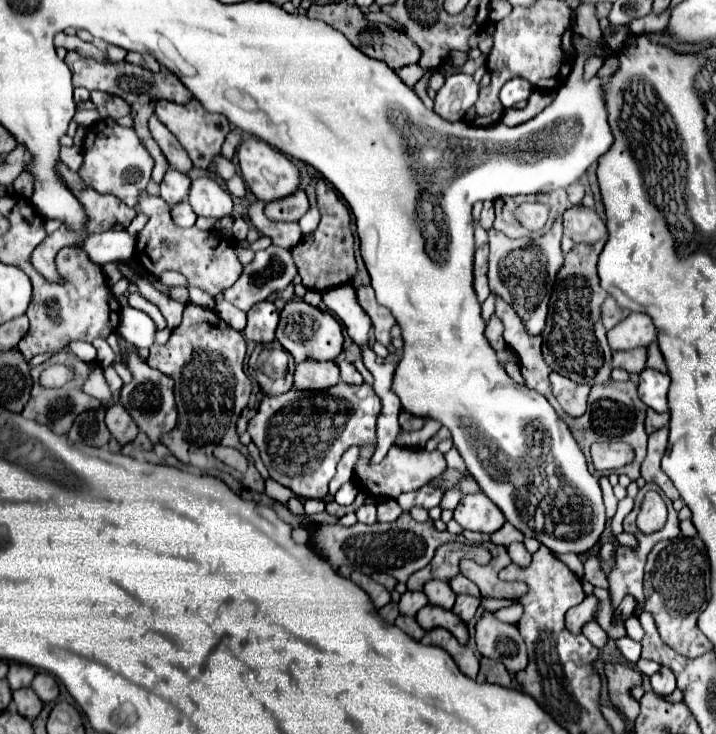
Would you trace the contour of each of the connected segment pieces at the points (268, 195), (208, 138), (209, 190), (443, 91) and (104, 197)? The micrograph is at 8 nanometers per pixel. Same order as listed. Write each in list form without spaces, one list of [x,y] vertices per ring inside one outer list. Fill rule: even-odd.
[[[258,138],[242,140],[242,144],[238,146],[236,156],[238,156],[242,178],[244,178],[246,186],[248,186],[248,190],[256,196],[256,200],[268,204],[272,200],[286,198],[286,196],[294,194],[300,188],[300,172],[298,172],[298,168],[292,164],[292,160],[288,160],[280,150],[272,148],[270,144],[262,142]]]
[[[158,100],[156,106],[154,106],[156,114],[158,114],[158,120],[178,138],[178,142],[184,146],[184,150],[188,152],[190,160],[194,166],[198,168],[206,168],[206,164],[212,162],[212,156],[220,154],[220,146],[230,130],[230,124],[228,120],[222,116],[222,114],[212,114],[212,112],[206,112],[202,108],[202,104],[198,100],[190,100],[186,104],[176,104],[176,102],[170,102],[170,100]]]
[[[208,176],[192,180],[188,202],[198,216],[224,218],[232,214],[230,194],[222,190],[214,178],[208,178]]]
[[[468,74],[448,76],[444,86],[436,92],[434,112],[448,122],[464,118],[466,110],[478,100],[478,84]]]
[[[58,164],[60,176],[64,178],[66,186],[72,190],[72,194],[84,204],[88,212],[88,230],[90,232],[104,232],[104,230],[126,230],[130,222],[134,220],[136,210],[128,208],[120,198],[112,194],[98,194],[92,188],[86,188],[86,184],[80,180],[76,172],[72,172],[66,164]]]

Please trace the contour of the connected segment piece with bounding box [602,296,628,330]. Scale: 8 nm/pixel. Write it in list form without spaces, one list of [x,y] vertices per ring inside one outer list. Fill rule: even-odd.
[[[610,296],[604,300],[604,304],[602,304],[602,322],[604,322],[604,326],[606,326],[608,330],[610,330],[616,322],[622,322],[626,316],[628,316],[628,310],[620,308],[620,306],[616,304],[616,300],[612,300]]]

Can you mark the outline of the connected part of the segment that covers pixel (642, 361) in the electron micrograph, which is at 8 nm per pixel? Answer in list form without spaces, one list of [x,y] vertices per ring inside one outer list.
[[[634,348],[634,350],[624,350],[624,352],[614,352],[612,354],[612,366],[614,368],[622,368],[628,374],[642,372],[646,368],[646,348]]]

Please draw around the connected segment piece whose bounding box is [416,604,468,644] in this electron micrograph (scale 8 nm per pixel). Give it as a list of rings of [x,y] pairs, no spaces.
[[[426,604],[418,614],[416,614],[416,620],[418,624],[424,628],[424,630],[432,630],[432,628],[448,628],[456,640],[460,644],[466,644],[468,642],[468,628],[466,624],[450,610],[444,610],[440,606],[430,606]]]

